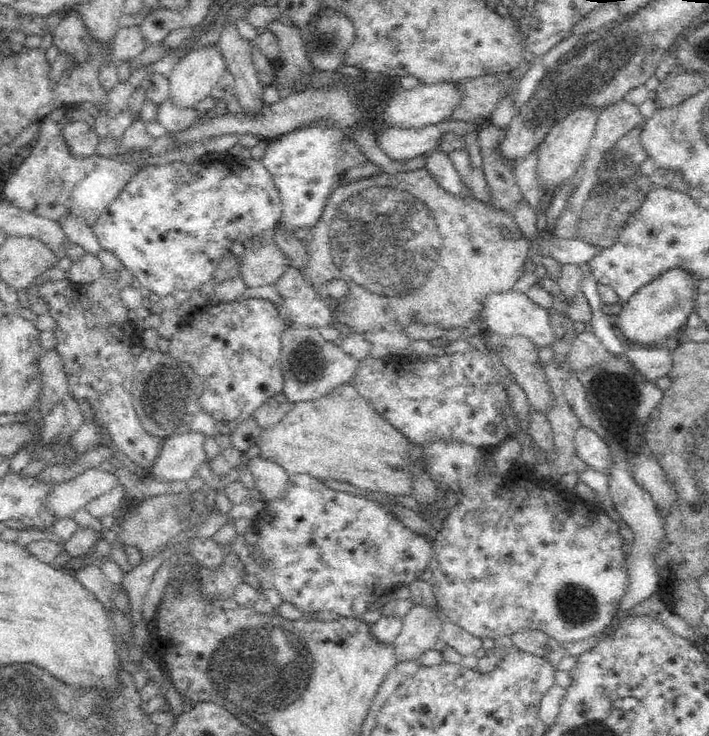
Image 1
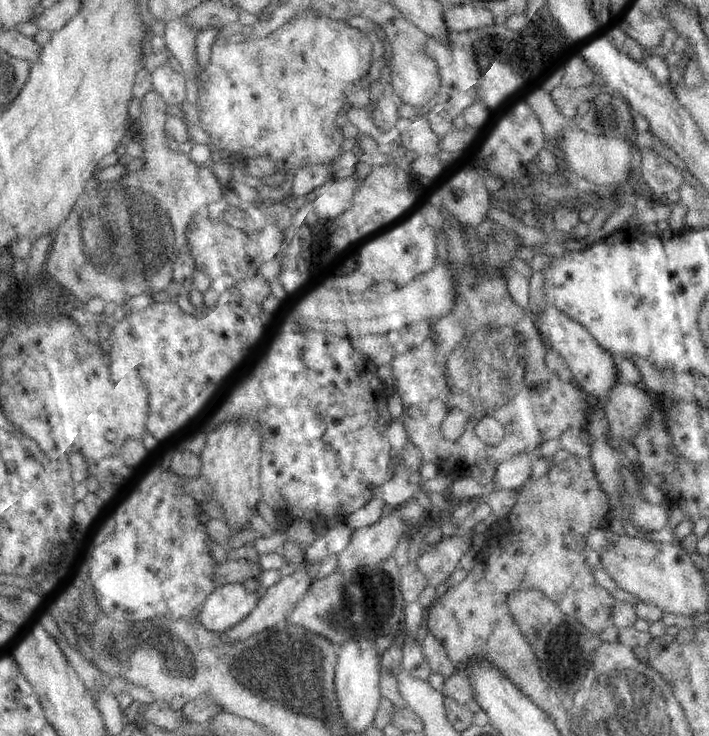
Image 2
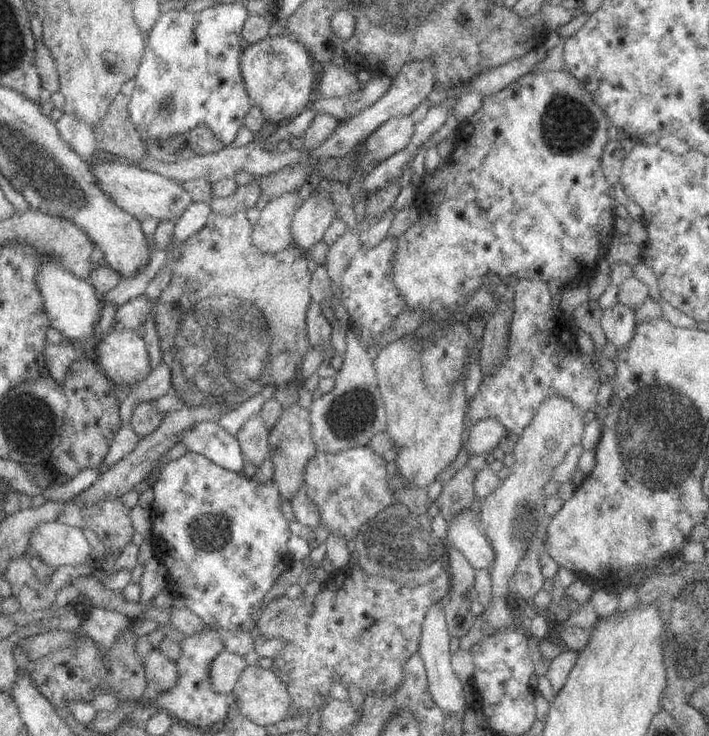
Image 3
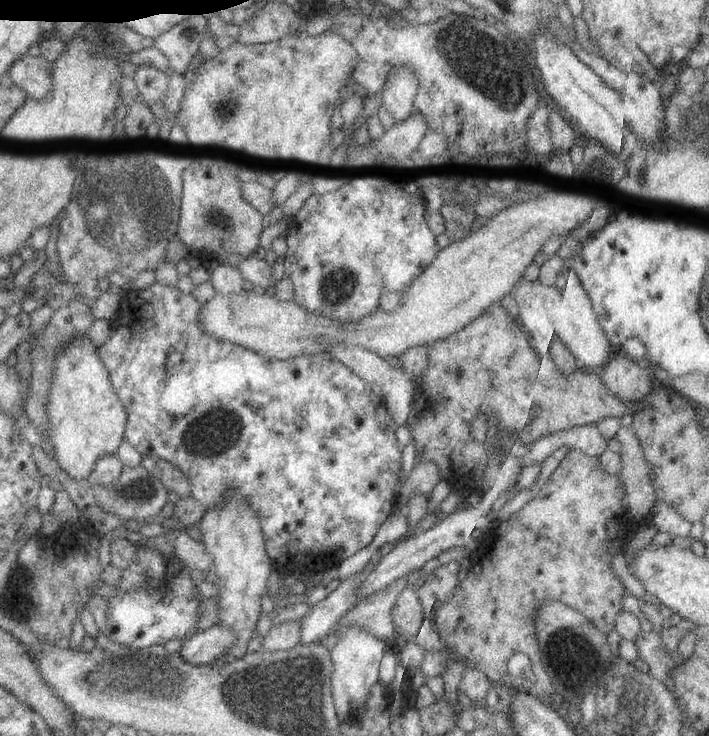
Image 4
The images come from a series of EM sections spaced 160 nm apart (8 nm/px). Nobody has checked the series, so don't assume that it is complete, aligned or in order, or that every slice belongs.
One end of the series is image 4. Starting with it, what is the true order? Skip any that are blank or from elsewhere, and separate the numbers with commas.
4, 2, 1, 3

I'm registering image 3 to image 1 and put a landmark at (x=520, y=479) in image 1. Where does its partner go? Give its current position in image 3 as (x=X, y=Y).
(x=451, y=193)

